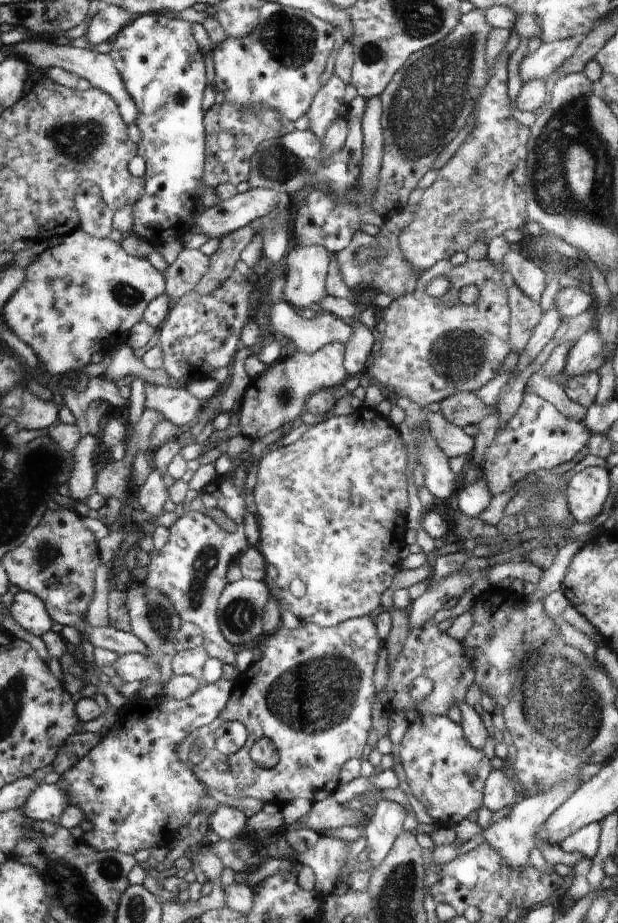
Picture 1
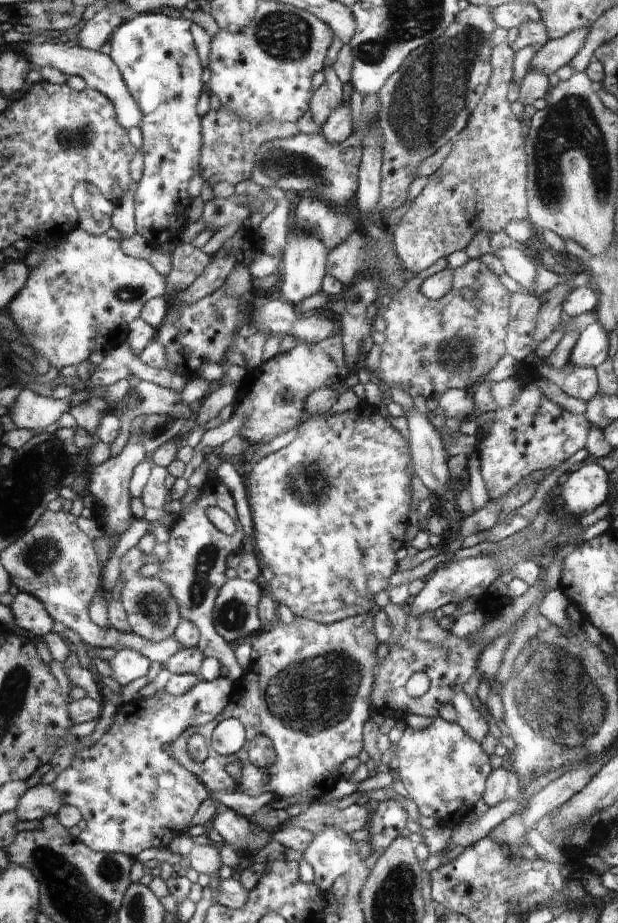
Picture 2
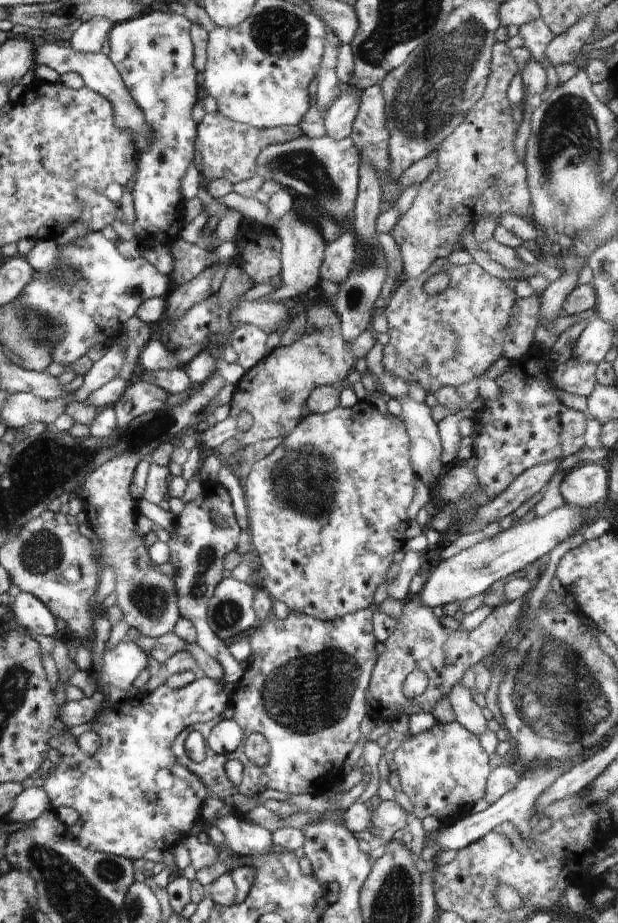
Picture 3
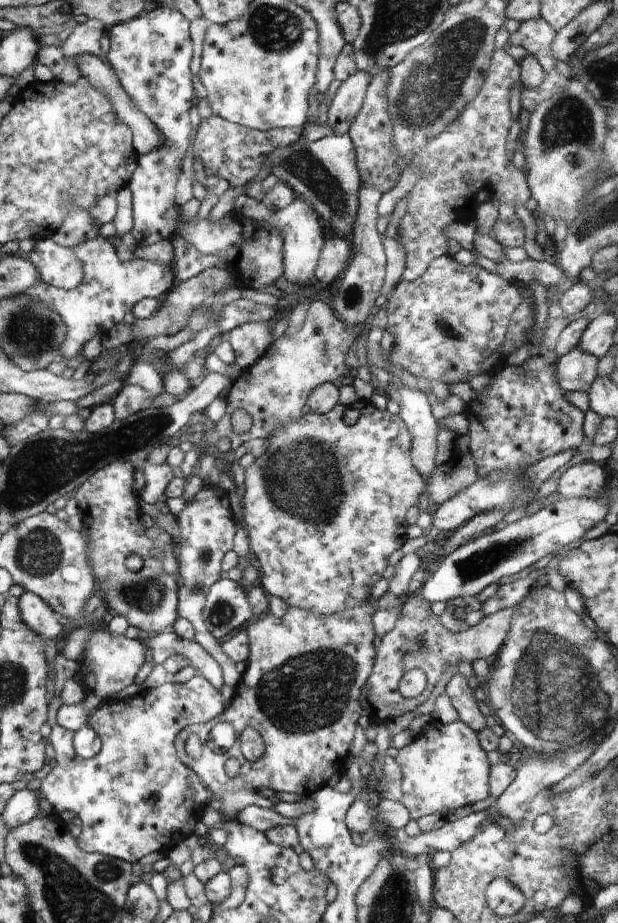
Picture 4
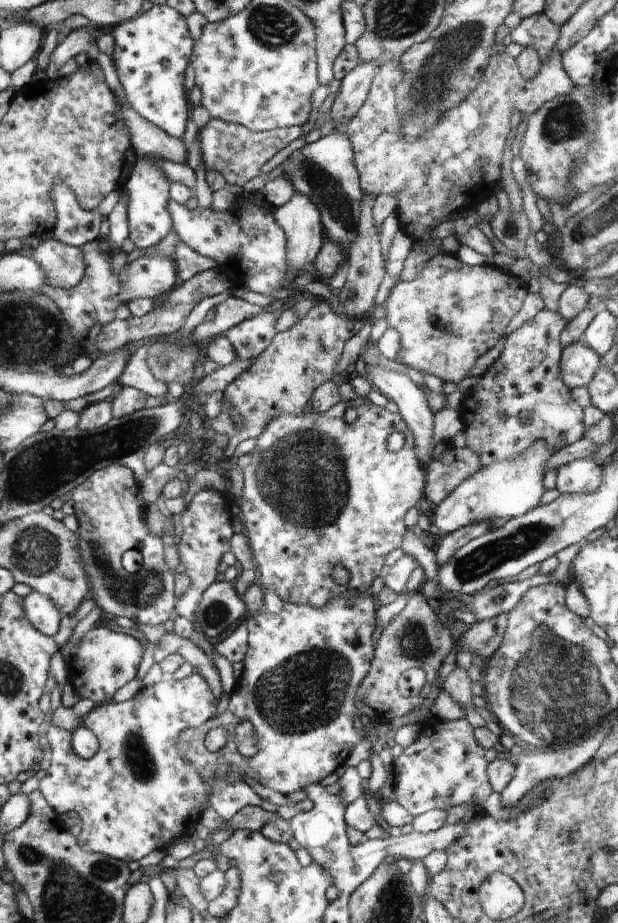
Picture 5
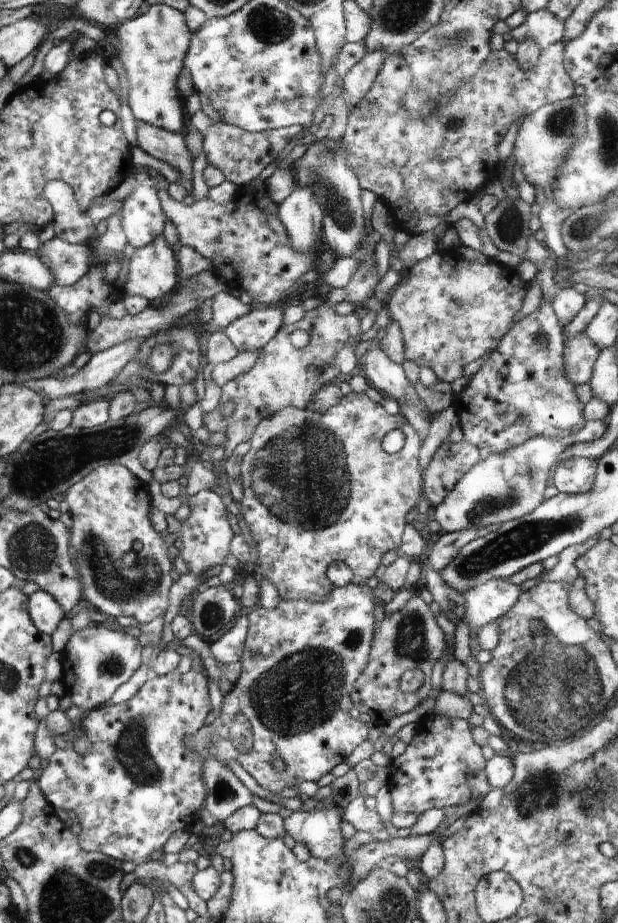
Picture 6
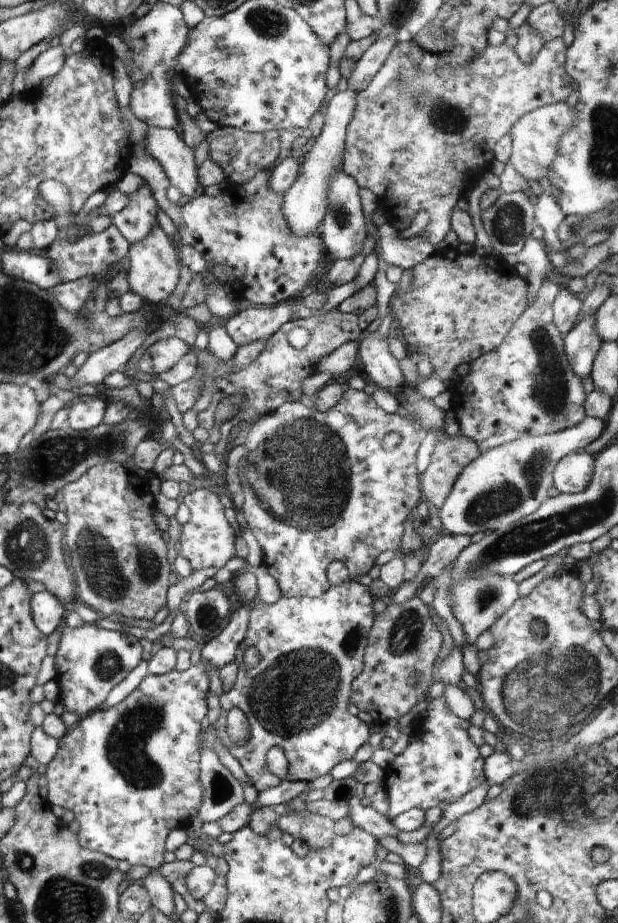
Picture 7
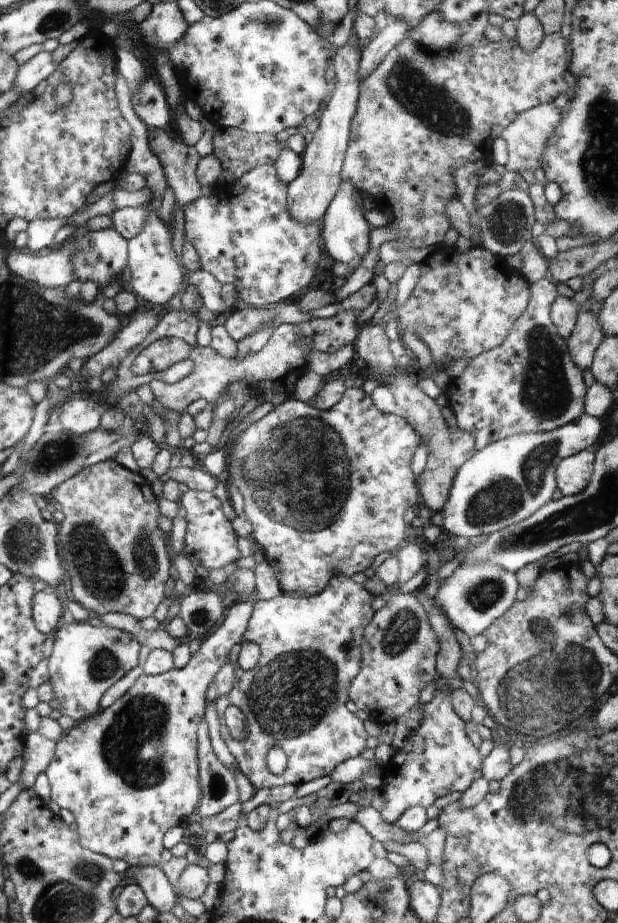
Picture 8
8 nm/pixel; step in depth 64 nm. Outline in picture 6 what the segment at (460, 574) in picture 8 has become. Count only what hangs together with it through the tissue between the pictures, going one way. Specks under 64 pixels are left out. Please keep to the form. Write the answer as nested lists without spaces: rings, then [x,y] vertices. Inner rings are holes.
[[[490,579],[462,593],[465,600],[462,623],[471,628],[469,645],[472,655],[475,656],[480,650],[475,632],[489,622],[504,616],[517,603],[521,592],[521,585],[509,583],[506,579]]]

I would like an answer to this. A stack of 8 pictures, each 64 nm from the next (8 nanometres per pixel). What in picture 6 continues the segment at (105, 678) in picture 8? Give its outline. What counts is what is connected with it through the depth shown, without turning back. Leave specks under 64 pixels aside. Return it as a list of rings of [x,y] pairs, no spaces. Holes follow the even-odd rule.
[[[92,623],[86,629],[74,630],[60,654],[63,656],[61,666],[64,666],[61,681],[66,695],[72,700],[71,706],[79,706],[89,712],[108,702],[114,691],[138,670],[142,662],[142,644],[128,633]]]

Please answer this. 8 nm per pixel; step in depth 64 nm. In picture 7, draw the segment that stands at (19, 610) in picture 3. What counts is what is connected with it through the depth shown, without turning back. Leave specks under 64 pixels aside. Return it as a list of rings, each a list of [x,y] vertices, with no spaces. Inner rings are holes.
[[[48,591],[37,592],[31,598],[31,614],[34,624],[44,634],[52,634],[61,626],[69,608]]]

